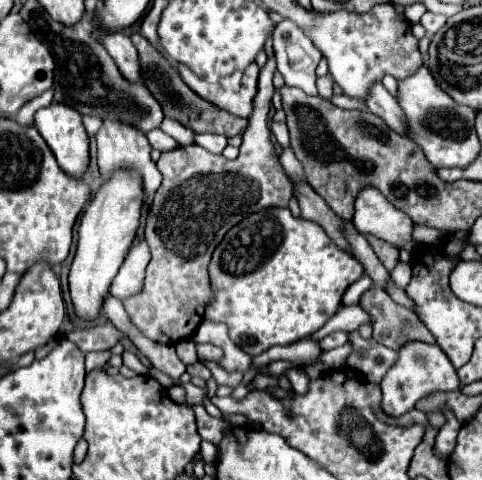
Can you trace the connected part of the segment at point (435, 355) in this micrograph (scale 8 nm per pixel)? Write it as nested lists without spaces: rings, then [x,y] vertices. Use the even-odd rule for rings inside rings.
[[[408,342],[406,348],[398,350],[398,362],[386,372],[384,380],[380,382],[380,388],[382,388],[382,410],[388,416],[402,416],[404,412],[412,410],[414,404],[420,398],[428,396],[430,392],[458,390],[460,382],[456,376],[456,368],[436,344]]]

